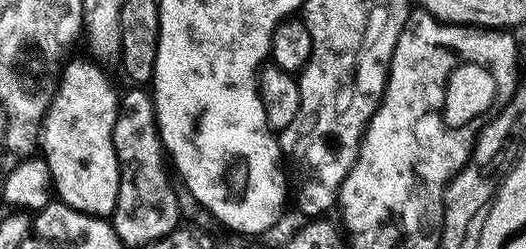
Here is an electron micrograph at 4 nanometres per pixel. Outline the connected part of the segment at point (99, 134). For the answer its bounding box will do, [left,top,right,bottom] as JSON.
[40,58,120,217]

